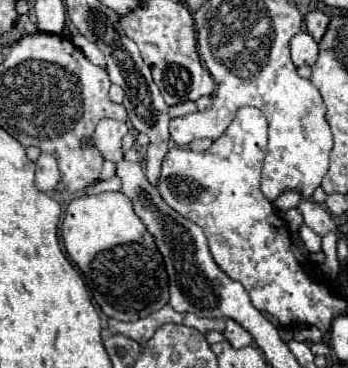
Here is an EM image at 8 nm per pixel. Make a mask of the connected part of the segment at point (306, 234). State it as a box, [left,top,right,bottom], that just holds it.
[300,225,320,253]

